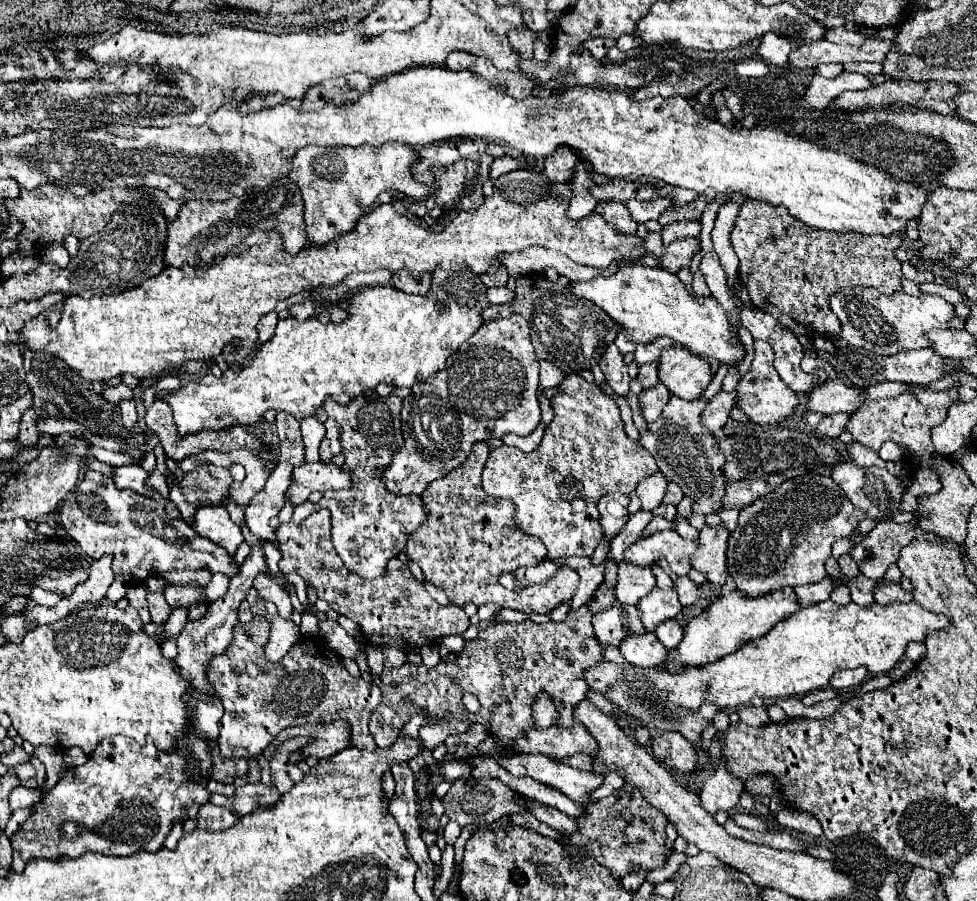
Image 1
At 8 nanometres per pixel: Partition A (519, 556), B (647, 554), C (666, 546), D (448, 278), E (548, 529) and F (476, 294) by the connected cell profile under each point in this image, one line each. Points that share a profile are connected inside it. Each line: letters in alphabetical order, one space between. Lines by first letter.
A
B C
D F
E

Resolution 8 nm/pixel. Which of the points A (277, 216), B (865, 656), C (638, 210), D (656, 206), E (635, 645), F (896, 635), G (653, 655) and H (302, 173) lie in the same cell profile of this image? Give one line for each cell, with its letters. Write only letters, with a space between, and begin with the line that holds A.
A
B F
C D
E G
H

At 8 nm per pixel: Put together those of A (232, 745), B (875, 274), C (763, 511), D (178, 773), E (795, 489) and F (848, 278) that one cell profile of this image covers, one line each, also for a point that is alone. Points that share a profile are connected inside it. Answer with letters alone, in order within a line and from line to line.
A
B F
C E
D

